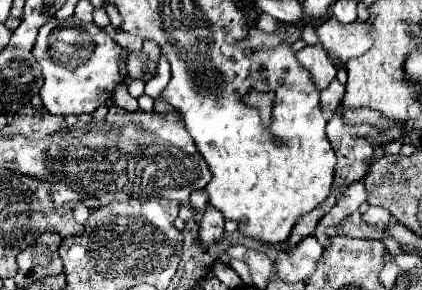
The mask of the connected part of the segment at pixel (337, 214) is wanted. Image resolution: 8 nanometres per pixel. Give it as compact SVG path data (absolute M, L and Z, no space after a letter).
M363 181L359 183L351 183L347 187L347 191L343 193L343 199L317 223L317 229L315 229L315 239L327 247L327 243L331 243L331 237L327 235L327 229L329 227L335 227L335 225L341 225L341 221L359 209L359 205L365 201L365 187L363 187Z

